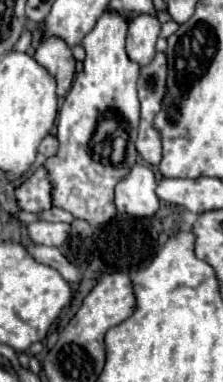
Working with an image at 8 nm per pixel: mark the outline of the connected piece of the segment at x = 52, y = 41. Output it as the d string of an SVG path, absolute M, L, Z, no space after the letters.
M49 37L39 43L35 51L35 61L55 77L57 83L57 97L65 97L73 83L75 75L75 59L71 49L59 37Z

